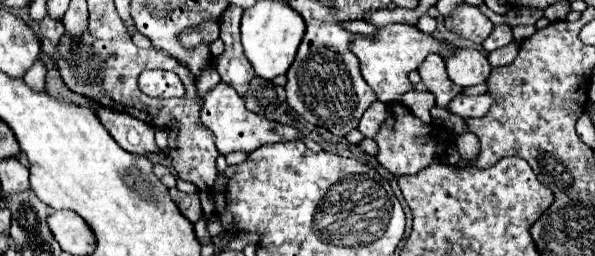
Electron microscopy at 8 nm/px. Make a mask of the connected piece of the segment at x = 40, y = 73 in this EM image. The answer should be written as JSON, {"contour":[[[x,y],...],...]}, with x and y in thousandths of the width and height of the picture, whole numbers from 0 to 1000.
{"contour":[[[61,238],[61,246],[47,270],[47,285],[44,285],[44,301],[40,301],[40,324],[44,324],[50,348],[57,348],[57,355],[74,355],[74,254],[71,254],[67,238]]]}

